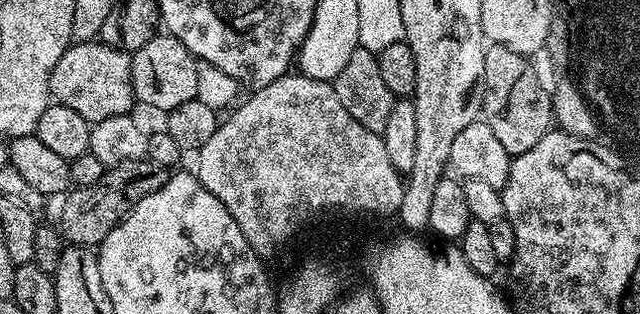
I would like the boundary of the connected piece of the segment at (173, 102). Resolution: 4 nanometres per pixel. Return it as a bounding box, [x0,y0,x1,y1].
[130,35,200,115]

